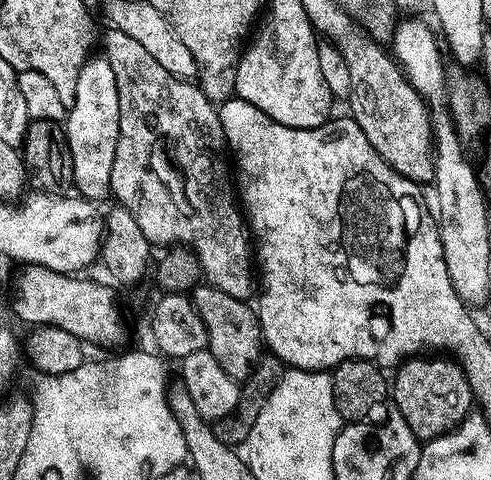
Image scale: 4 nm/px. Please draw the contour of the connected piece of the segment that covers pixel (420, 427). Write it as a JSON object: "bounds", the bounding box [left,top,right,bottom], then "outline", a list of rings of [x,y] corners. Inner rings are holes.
{"bounds":[391,355,475,443],"outline":[[[414,355],[396,370],[397,378],[391,381],[391,397],[393,393],[396,412],[422,443],[452,433],[475,405],[473,392],[460,365],[456,360],[444,361],[441,357],[444,356]]]}

